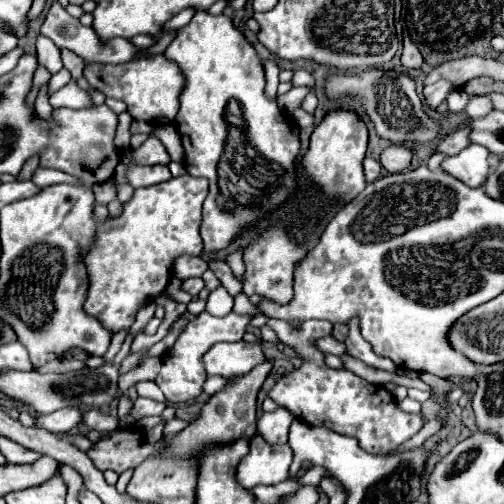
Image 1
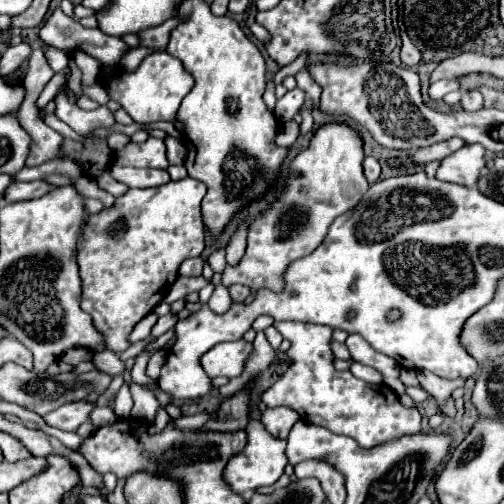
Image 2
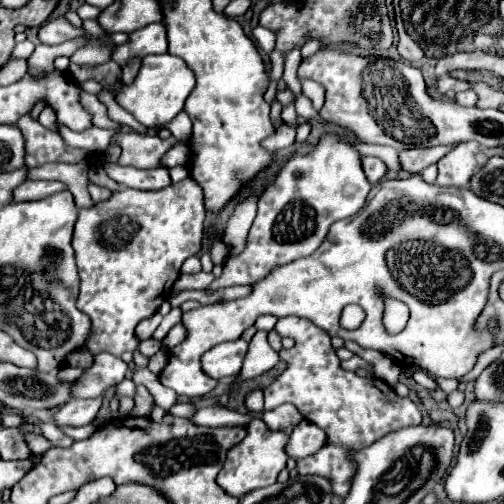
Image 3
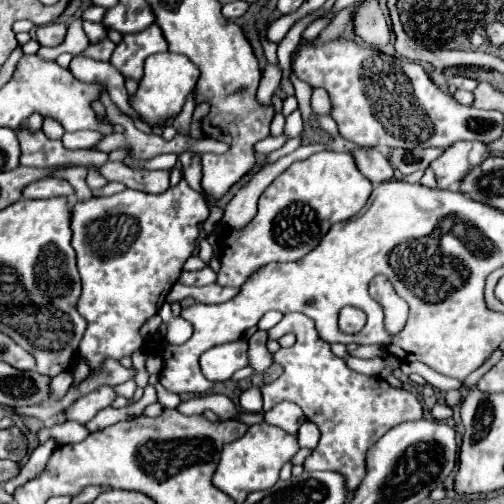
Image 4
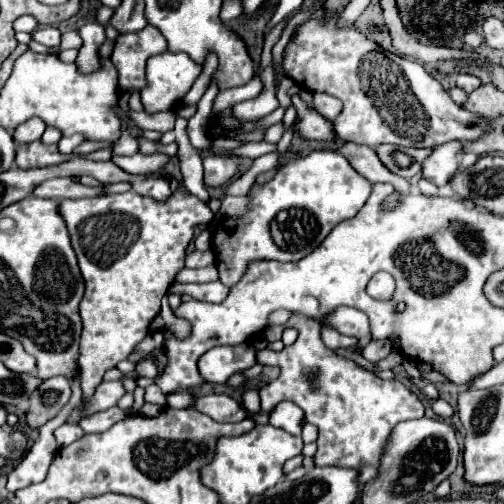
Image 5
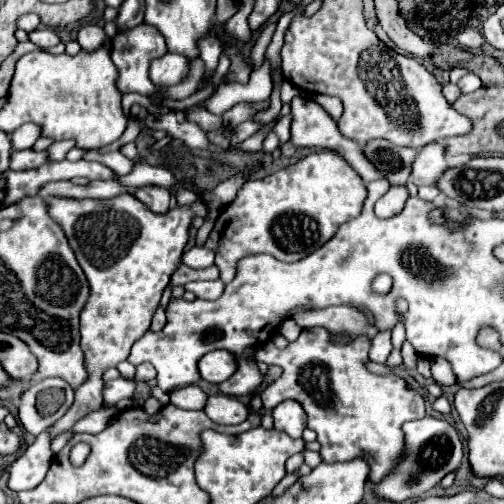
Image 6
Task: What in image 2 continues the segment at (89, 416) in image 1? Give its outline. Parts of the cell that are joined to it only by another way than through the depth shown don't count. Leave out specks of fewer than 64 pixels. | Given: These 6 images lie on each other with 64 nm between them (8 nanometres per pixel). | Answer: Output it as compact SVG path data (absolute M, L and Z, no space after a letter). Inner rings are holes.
M94 408L90 414L90 422L94 424L94 428L102 428L102 426L110 426L116 422L116 416L112 408Z

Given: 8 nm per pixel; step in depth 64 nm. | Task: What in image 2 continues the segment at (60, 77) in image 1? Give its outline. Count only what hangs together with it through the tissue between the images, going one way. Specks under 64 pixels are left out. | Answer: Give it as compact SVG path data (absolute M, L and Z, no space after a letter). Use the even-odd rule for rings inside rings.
M65 68L64 70L54 74L52 79L44 87L36 102L39 110L44 108L51 100L53 100L58 90L66 85L69 74L69 68Z

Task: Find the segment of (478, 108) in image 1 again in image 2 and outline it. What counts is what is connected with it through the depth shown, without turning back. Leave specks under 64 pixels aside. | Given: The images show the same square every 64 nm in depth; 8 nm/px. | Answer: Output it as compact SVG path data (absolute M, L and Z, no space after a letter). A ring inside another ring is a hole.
M472 90L472 92L466 92L464 98L462 98L462 104L460 104L464 110L468 112L476 112L476 110L482 110L484 108L484 98L478 90Z

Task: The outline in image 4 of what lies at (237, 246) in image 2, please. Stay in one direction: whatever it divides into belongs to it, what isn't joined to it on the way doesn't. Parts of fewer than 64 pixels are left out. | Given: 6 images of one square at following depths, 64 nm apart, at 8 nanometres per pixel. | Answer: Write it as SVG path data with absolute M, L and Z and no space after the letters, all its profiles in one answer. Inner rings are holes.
M322 144L318 146L300 146L298 150L294 150L292 154L288 156L282 156L278 158L274 164L268 164L264 166L252 180L246 188L242 188L232 200L230 204L226 206L224 210L224 218L222 222L230 228L230 230L242 230L250 224L250 220L256 216L256 210L258 210L258 198L260 194L266 190L268 184L272 184L272 180L284 172L292 162L296 160L306 160L308 156L312 156L314 152L320 152L324 150Z

